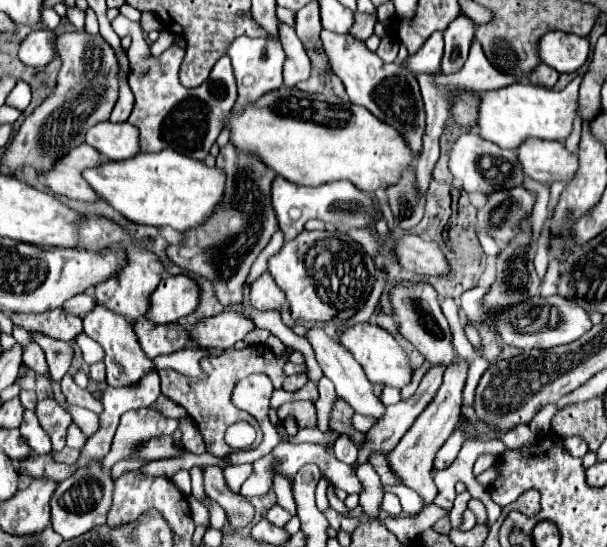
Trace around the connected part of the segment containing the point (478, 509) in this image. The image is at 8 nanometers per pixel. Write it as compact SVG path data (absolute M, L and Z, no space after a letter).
M472 498L472 500L468 502L468 508L470 508L477 517L477 524L485 524L487 522L487 511L480 500L474 500L474 498Z

